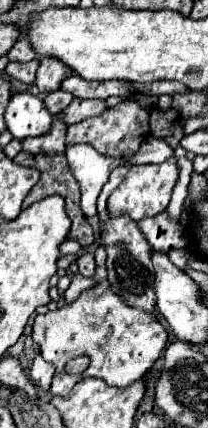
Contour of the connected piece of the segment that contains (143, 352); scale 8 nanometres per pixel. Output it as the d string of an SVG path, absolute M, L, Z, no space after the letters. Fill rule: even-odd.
M99 246L95 250L97 268L93 276L97 284L89 290L83 290L77 300L43 316L35 316L31 338L35 344L39 344L41 356L55 366L55 378L49 390L51 394L67 396L79 380L91 376L105 380L109 386L127 388L133 382L143 380L143 376L153 368L155 360L161 356L167 344L167 330L155 318L149 318L149 314L137 308L125 306L125 302L111 292L105 260L105 246ZM77 356L89 356L91 364L83 374L69 376L65 372L65 364Z

